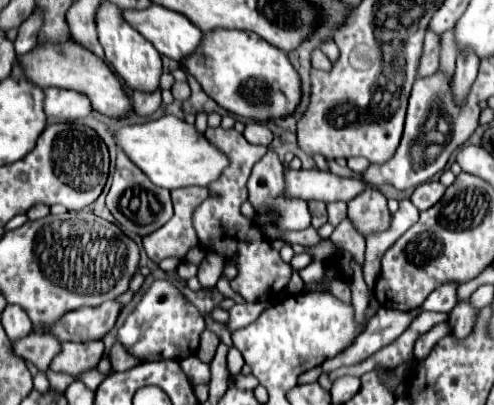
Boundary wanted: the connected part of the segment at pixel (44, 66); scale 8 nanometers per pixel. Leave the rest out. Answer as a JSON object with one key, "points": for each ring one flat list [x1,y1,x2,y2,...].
{"points":[[73,40,65,44,47,44,45,48,35,48,29,54,21,56,19,62,23,64,23,70,27,70,25,76,39,88,55,86,55,88,77,90,81,94,87,94,93,110,97,110,99,114,111,116,111,118,125,118,129,112,133,112,133,102,123,90,113,70,89,50,77,46,77,42]]}

